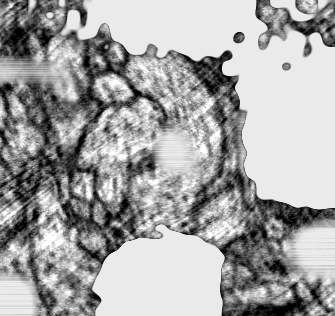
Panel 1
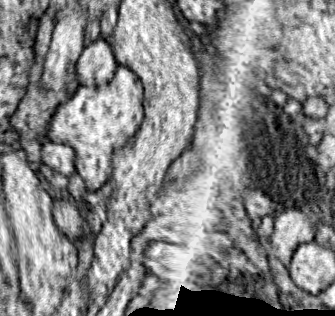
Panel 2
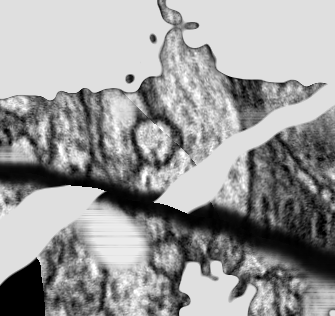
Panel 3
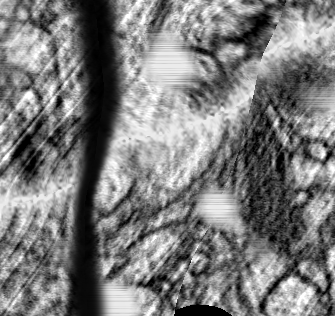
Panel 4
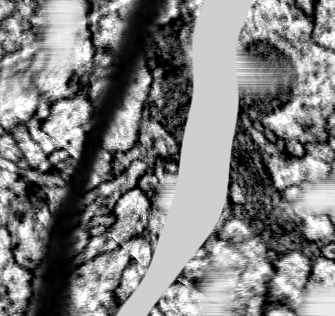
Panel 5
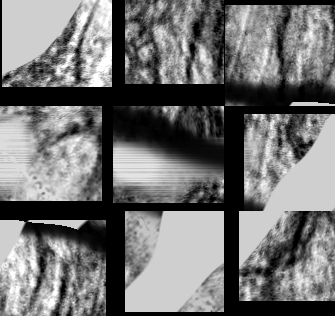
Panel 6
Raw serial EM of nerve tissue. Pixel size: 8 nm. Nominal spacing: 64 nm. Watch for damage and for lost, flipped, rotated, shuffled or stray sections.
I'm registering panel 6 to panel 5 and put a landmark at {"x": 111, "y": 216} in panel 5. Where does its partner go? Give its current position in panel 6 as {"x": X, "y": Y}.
{"x": 36, "y": 115}

